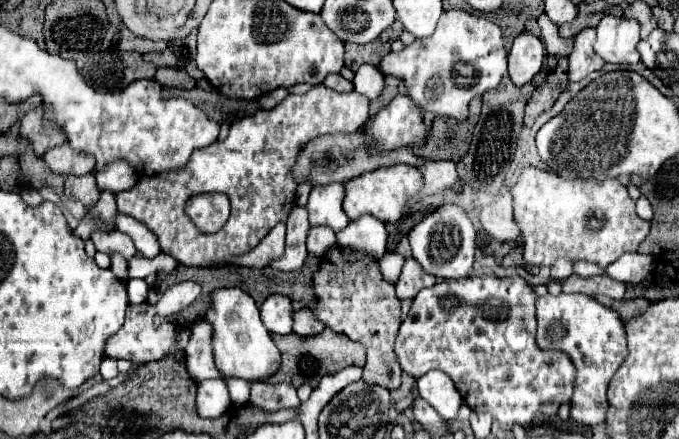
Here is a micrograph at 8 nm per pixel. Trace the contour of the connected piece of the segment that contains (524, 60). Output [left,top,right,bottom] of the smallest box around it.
[509,34,545,86]

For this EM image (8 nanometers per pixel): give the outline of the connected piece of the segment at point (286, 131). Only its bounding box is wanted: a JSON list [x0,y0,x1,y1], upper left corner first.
[117,84,369,268]

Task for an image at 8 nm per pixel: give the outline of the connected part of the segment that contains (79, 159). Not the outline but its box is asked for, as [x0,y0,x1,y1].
[43,144,95,176]

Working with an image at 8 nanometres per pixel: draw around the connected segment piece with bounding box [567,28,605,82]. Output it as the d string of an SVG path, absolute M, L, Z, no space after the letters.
M585 28L575 36L575 46L573 46L573 52L569 54L569 70L567 70L569 82L577 82L589 76L591 72L597 72L603 68L605 62L595 54L593 42L595 42L593 28Z

